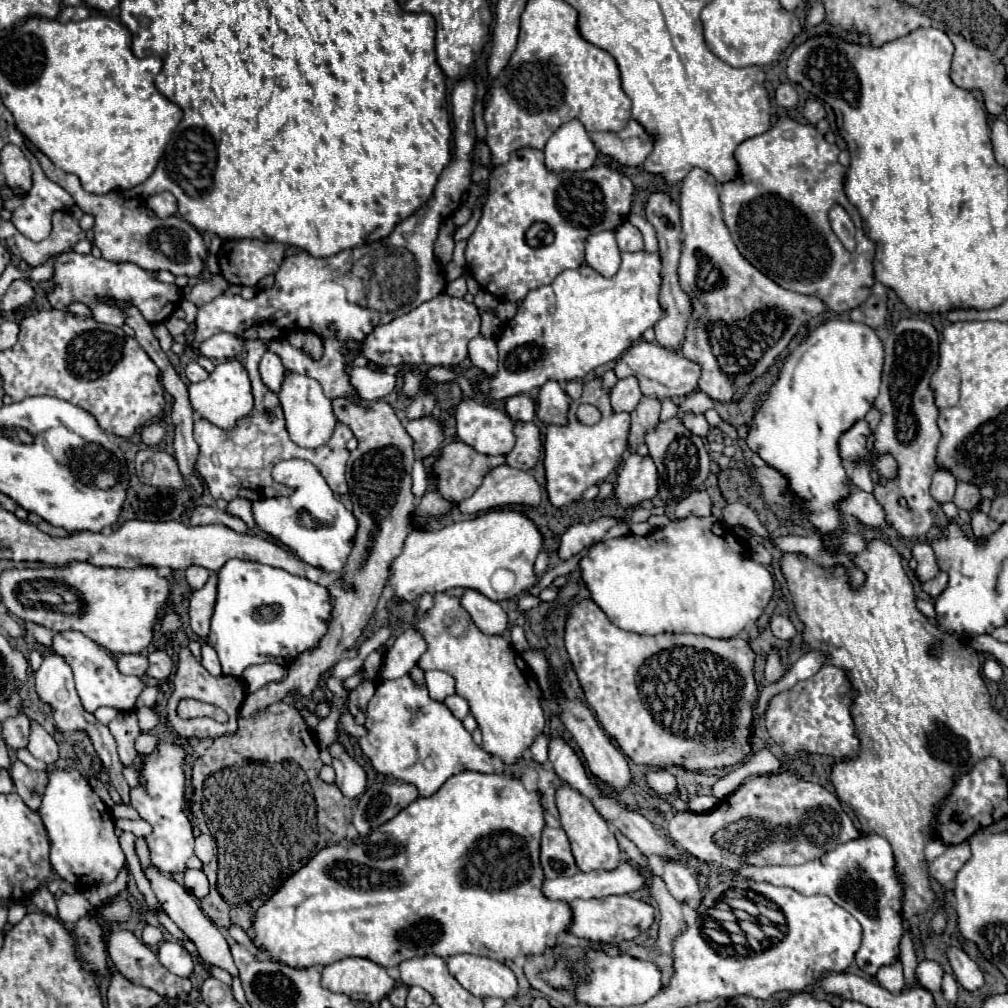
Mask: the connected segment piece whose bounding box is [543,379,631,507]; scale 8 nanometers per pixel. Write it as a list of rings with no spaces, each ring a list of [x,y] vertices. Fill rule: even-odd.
[[[599,379],[585,383],[583,395],[579,401],[571,401],[569,407],[569,425],[557,427],[549,425],[545,433],[545,477],[547,477],[547,495],[553,507],[569,505],[571,501],[579,501],[581,493],[591,487],[603,483],[621,463],[623,451],[627,445],[629,433],[629,413],[613,413],[609,405],[609,393],[601,387]],[[579,401],[595,405],[603,417],[595,425],[583,425],[577,419]]]

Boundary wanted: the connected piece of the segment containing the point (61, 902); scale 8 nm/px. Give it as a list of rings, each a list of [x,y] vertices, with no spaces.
[[[77,891],[73,895],[61,895],[57,899],[57,911],[59,911],[59,919],[63,923],[77,923],[81,917],[93,915],[95,909],[85,899],[85,895]]]

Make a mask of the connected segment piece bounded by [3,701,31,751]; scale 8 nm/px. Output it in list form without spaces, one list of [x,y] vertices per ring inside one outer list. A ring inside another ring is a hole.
[[[17,701],[19,709],[21,709],[21,715],[15,717],[15,719],[7,719],[3,723],[3,737],[7,741],[7,745],[15,751],[19,749],[25,749],[27,747],[27,741],[29,741],[29,731],[31,731],[31,721],[29,717],[23,713],[23,707],[21,707],[21,701]]]

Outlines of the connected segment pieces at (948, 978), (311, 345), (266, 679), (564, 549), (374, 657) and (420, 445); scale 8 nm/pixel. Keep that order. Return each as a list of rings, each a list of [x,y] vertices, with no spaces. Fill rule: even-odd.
[[[943,973],[943,993],[945,993],[945,999],[949,1001],[949,1005],[955,1005],[955,1001],[957,1001],[957,981],[951,973]]]
[[[295,331],[295,333],[291,333],[291,335],[287,337],[287,341],[289,341],[293,347],[305,351],[305,353],[307,353],[311,359],[315,359],[315,361],[319,361],[321,355],[323,355],[323,341],[321,341],[319,335],[311,333],[311,331]]]
[[[263,663],[262,665],[251,665],[247,667],[241,679],[245,683],[247,693],[255,693],[257,689],[261,689],[263,685],[271,683],[271,681],[281,681],[285,675],[285,668],[277,663]]]
[[[601,517],[601,519],[597,519],[589,525],[583,525],[583,523],[571,525],[565,531],[565,535],[561,537],[561,545],[559,545],[559,551],[557,551],[559,559],[567,561],[567,559],[579,555],[585,547],[599,541],[613,525],[617,525],[617,521],[611,519],[611,517]]]
[[[373,651],[365,660],[362,672],[365,679],[374,680],[377,677],[381,665],[382,654],[379,651]]]
[[[423,417],[423,419],[417,419],[417,421],[409,421],[405,429],[415,441],[413,449],[415,449],[417,459],[427,457],[441,447],[443,429],[433,417]]]

